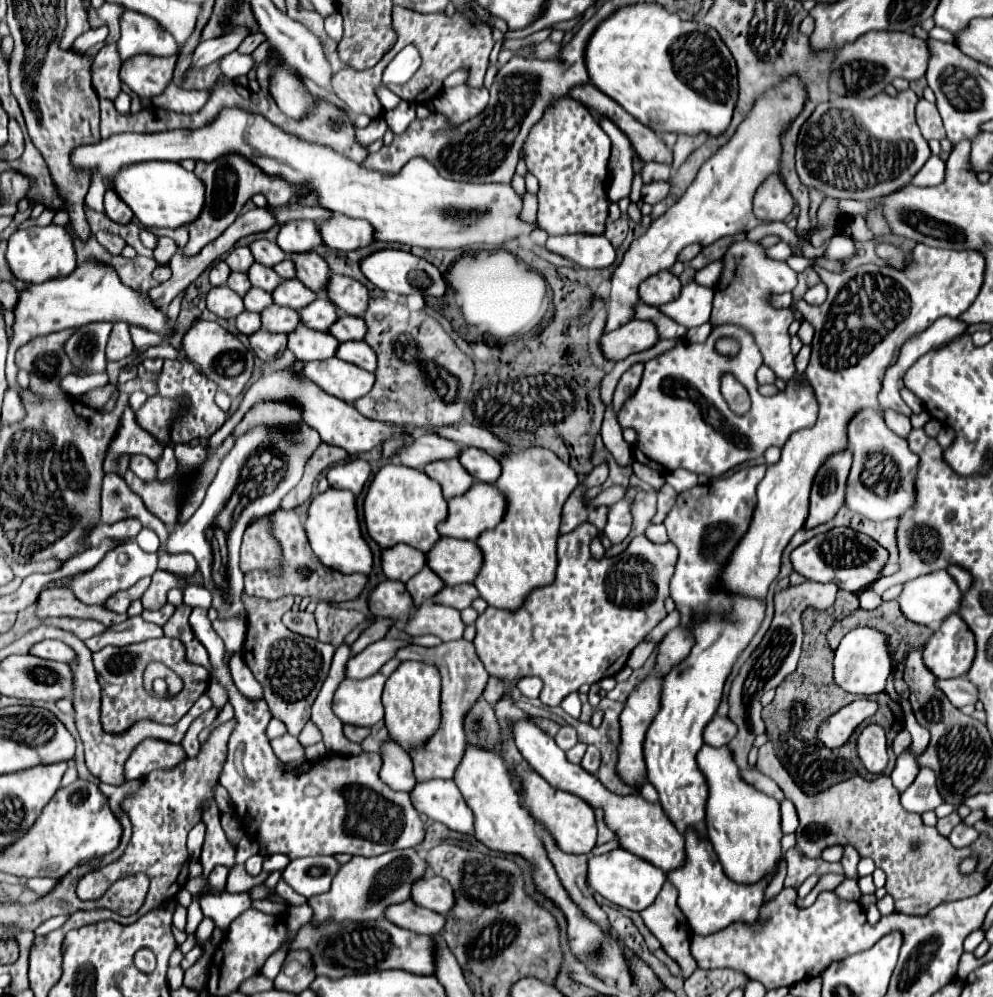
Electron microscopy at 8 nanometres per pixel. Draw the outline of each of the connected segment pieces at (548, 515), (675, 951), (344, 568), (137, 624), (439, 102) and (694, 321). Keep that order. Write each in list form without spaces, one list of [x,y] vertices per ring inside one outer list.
[[[543,447],[519,449],[507,457],[497,457],[497,461],[501,463],[501,477],[495,487],[507,497],[507,513],[497,529],[477,537],[483,565],[473,585],[489,605],[515,611],[535,587],[545,587],[555,579],[561,509],[579,479],[569,465]]]
[[[667,880],[657,896],[657,901],[643,909],[641,919],[647,929],[659,939],[665,953],[681,967],[681,977],[687,979],[697,969],[697,961],[691,957],[689,951],[693,933],[681,909],[677,907],[677,898],[678,891]]]
[[[327,489],[325,493],[319,493],[311,499],[305,531],[311,543],[311,549],[321,559],[323,565],[329,569],[335,569],[339,573],[371,573],[373,555],[365,539],[361,537],[357,509],[355,509],[355,495],[339,489]]]
[[[129,617],[125,623],[109,627],[103,635],[91,637],[89,641],[85,641],[85,645],[91,651],[99,651],[99,649],[103,649],[103,645],[123,647],[123,645],[147,641],[147,639],[157,639],[157,637],[163,637],[163,629],[159,625],[147,623],[141,617]]]
[[[451,87],[443,89],[443,95],[439,93],[433,101],[435,111],[443,113],[453,125],[461,125],[473,117],[477,117],[489,101],[489,91],[485,87]]]
[[[695,281],[681,287],[681,293],[675,301],[661,305],[663,313],[671,317],[675,323],[691,329],[699,327],[709,321],[711,315],[711,301],[713,301],[713,287],[703,287]]]

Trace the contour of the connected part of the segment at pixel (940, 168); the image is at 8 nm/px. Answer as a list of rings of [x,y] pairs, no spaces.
[[[931,155],[923,169],[913,177],[913,185],[917,187],[931,187],[943,183],[945,177],[945,161],[939,155]]]

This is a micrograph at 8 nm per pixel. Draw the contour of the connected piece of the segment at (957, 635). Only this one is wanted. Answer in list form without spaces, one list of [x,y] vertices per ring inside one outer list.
[[[951,613],[947,621],[929,637],[923,661],[937,679],[953,679],[967,673],[975,657],[975,637],[965,621]]]

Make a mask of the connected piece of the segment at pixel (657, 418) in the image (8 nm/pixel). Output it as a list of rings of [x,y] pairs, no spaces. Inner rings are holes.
[[[739,325],[713,327],[713,331],[705,343],[689,345],[685,341],[679,341],[669,351],[647,361],[645,363],[645,377],[641,379],[639,389],[633,393],[633,397],[629,397],[623,403],[623,409],[617,413],[619,425],[623,429],[629,427],[637,433],[637,441],[634,445],[635,460],[645,463],[663,474],[683,467],[683,469],[693,471],[697,475],[705,473],[709,477],[713,477],[713,475],[719,477],[719,475],[727,473],[729,469],[745,463],[745,461],[763,457],[763,453],[769,447],[781,449],[785,445],[785,441],[791,437],[791,433],[815,425],[817,401],[815,401],[811,387],[797,387],[797,381],[791,381],[791,383],[787,383],[787,389],[777,393],[775,397],[759,395],[755,371],[762,364],[763,358],[759,353],[759,347],[755,345],[755,339],[751,337],[751,333],[747,333],[747,329],[739,329]],[[719,337],[735,337],[741,343],[741,353],[735,359],[721,357],[715,351],[715,341]],[[721,373],[733,373],[741,381],[741,385],[749,391],[751,409],[747,413],[735,415],[727,407],[727,401],[721,397]]]

